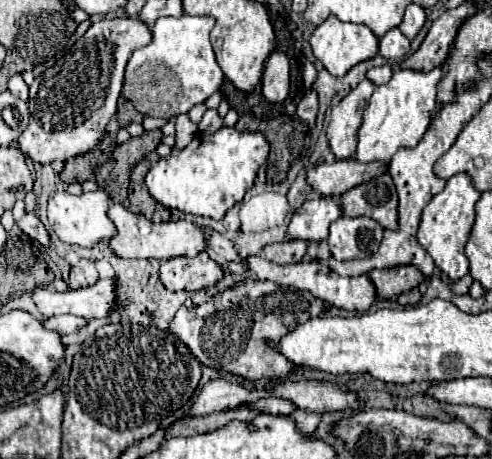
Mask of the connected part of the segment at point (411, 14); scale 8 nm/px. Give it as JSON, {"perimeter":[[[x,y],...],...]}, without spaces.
{"perimeter":[[[410,4],[408,8],[406,8],[406,14],[404,14],[404,20],[402,20],[402,24],[398,26],[410,40],[422,30],[422,26],[424,26],[424,22],[426,22],[426,14],[424,14],[424,8],[422,6],[418,6],[418,4]]]}

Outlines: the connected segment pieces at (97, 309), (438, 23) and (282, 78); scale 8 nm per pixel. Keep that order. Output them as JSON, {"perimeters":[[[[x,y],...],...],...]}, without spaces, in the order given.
{"perimeters":[[[[98,280],[94,286],[82,290],[58,292],[50,288],[38,288],[32,292],[32,300],[44,318],[58,314],[72,314],[80,318],[104,318],[112,312],[114,304],[114,280]]],[[[464,2],[454,10],[446,10],[440,18],[436,18],[432,22],[432,28],[430,28],[426,40],[422,42],[422,46],[410,58],[406,58],[400,64],[400,68],[426,72],[426,70],[434,70],[434,66],[440,66],[446,60],[446,56],[450,54],[458,26],[474,12],[476,12],[476,8],[472,6],[472,2],[468,2],[468,4]]],[[[272,52],[262,74],[262,94],[268,102],[282,102],[290,90],[290,62],[286,52]]]]}

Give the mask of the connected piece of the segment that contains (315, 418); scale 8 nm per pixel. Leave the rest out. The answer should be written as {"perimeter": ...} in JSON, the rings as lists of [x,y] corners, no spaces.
{"perimeter":[[[296,410],[290,416],[294,416],[294,420],[298,422],[298,430],[302,430],[302,434],[314,434],[314,430],[320,422],[320,414],[314,414],[314,412]]]}

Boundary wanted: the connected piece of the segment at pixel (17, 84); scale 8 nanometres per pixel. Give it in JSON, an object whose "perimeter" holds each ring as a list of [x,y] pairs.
{"perimeter":[[[16,74],[16,76],[10,78],[10,82],[8,82],[8,90],[10,90],[14,96],[18,96],[18,98],[28,100],[28,86],[26,86],[26,82],[22,80],[20,74]]]}

